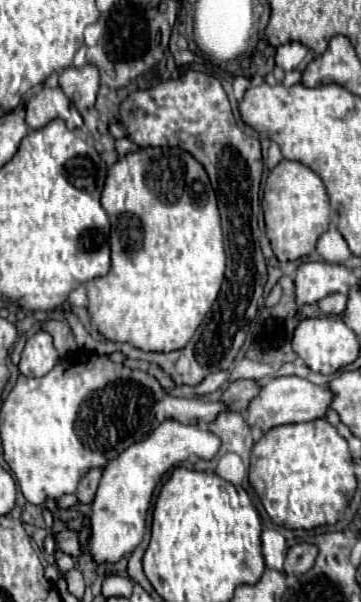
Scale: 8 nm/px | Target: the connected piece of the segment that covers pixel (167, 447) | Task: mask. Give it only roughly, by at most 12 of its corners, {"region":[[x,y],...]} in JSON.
{"region":[[166,420],[104,468],[88,548],[100,564],[142,542],[154,488],[220,438]]}

